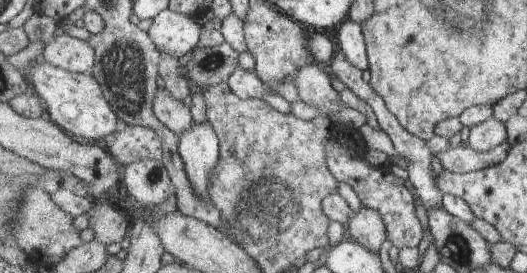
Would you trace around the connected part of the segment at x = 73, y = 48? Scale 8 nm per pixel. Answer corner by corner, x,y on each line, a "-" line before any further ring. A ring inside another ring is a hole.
63,33
46,44
40,59
73,73
88,73
95,67
96,51
89,41

